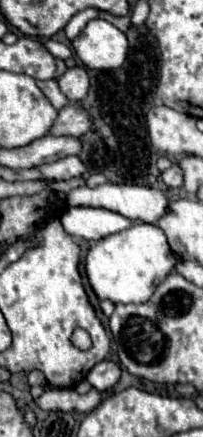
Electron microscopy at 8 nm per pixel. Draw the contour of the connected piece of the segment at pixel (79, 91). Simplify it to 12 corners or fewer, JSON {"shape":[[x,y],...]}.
{"shape":[[84,67],[66,69],[58,77],[60,91],[70,101],[88,93],[88,73]]}

